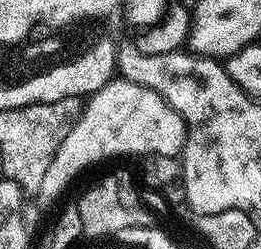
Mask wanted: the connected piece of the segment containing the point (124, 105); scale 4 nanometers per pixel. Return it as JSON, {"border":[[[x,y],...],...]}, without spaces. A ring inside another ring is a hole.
{"border":[[[120,76],[114,77],[112,82],[88,95],[79,120],[71,132],[67,132],[63,144],[59,144],[59,152],[55,152],[51,168],[47,168],[47,176],[43,176],[43,184],[39,184],[36,197],[41,198],[43,205],[51,205],[72,184],[73,177],[80,170],[112,154],[178,156],[185,148],[185,127],[179,112],[168,106],[161,94]]]}

